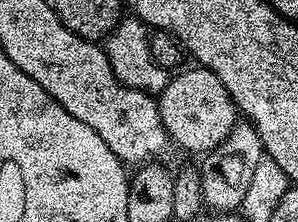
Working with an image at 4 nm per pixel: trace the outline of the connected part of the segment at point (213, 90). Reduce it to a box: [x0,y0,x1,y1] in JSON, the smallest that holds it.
[158,67,238,155]

